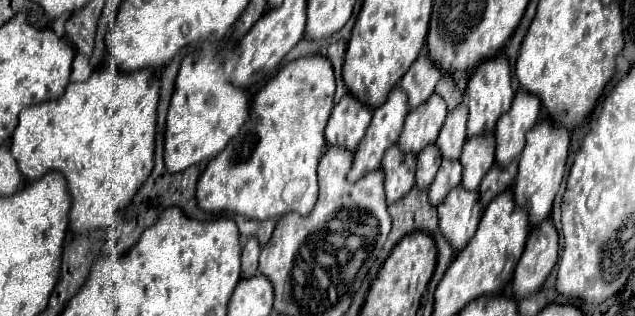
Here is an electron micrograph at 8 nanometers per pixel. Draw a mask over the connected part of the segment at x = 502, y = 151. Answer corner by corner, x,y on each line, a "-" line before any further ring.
517,91
511,109
501,115
495,129
495,163
507,167
525,147
525,135
535,127
541,115
541,99
537,95

